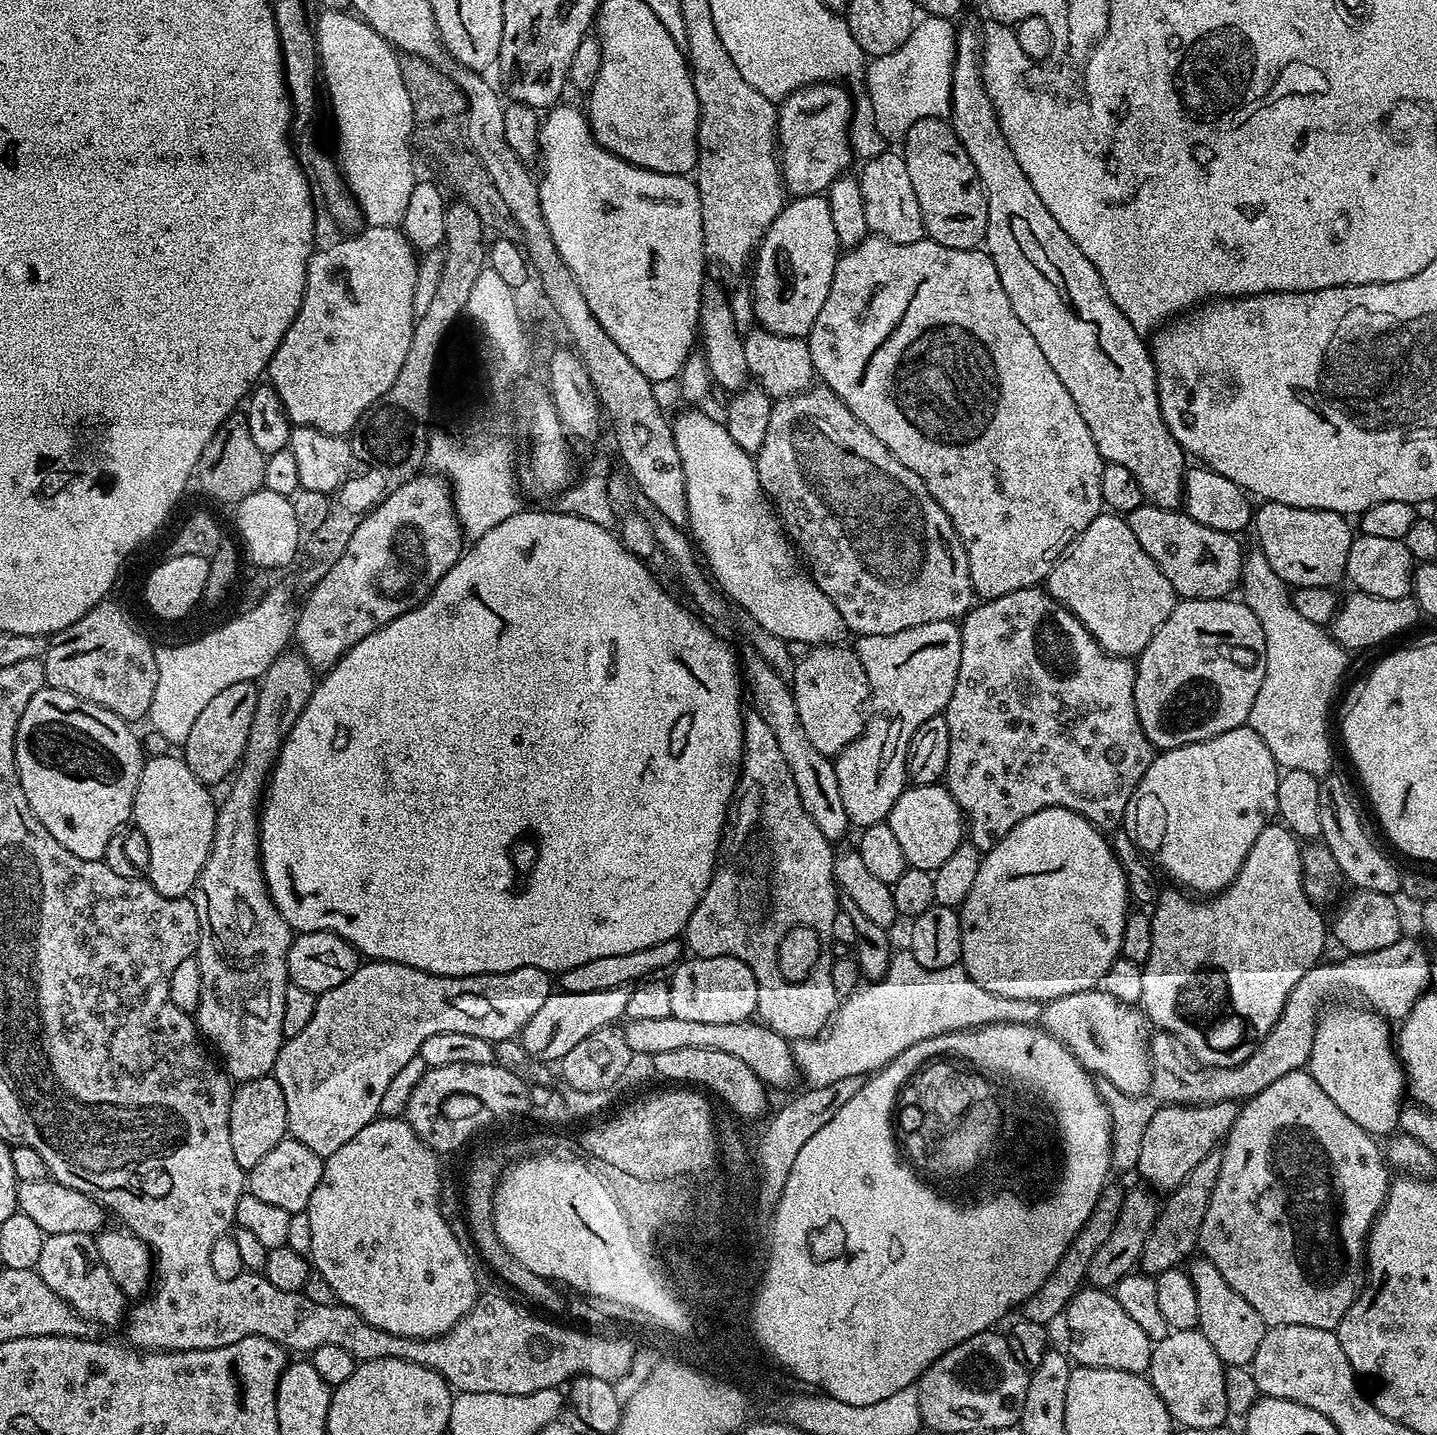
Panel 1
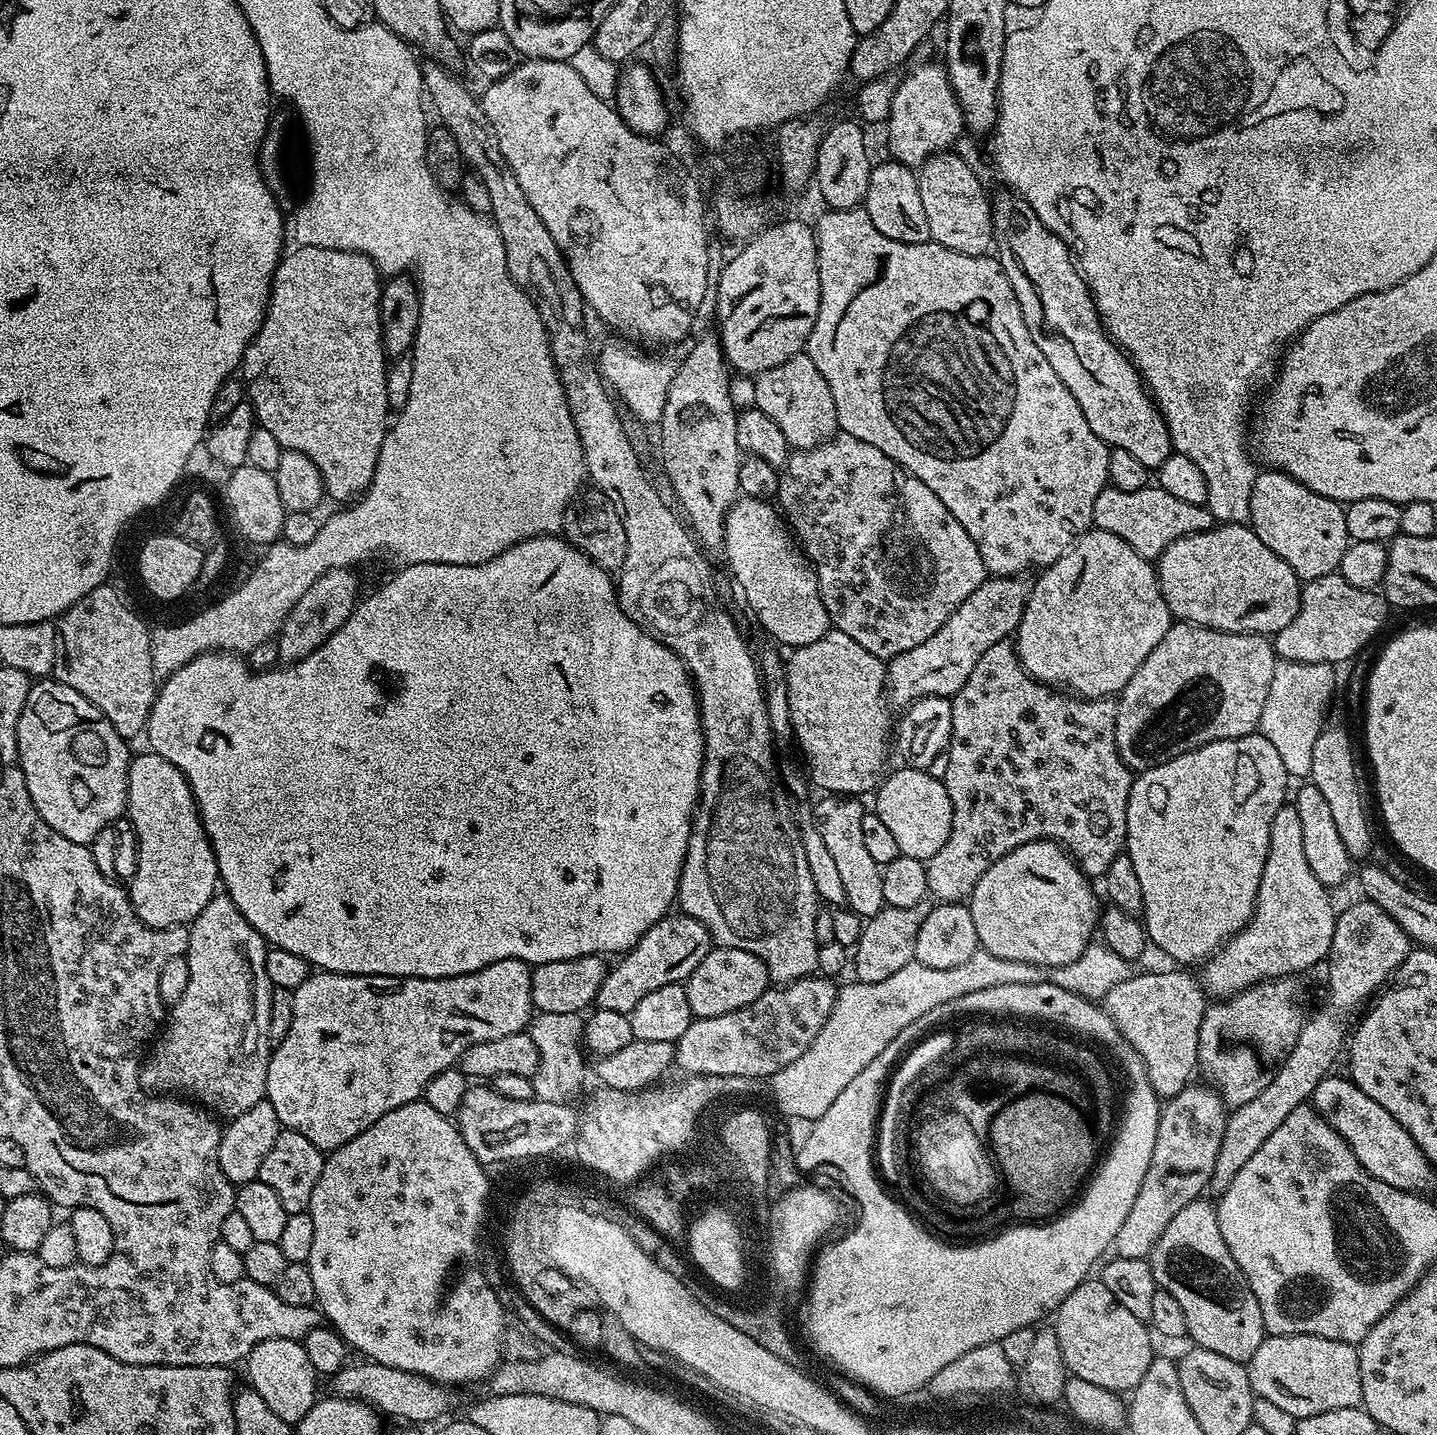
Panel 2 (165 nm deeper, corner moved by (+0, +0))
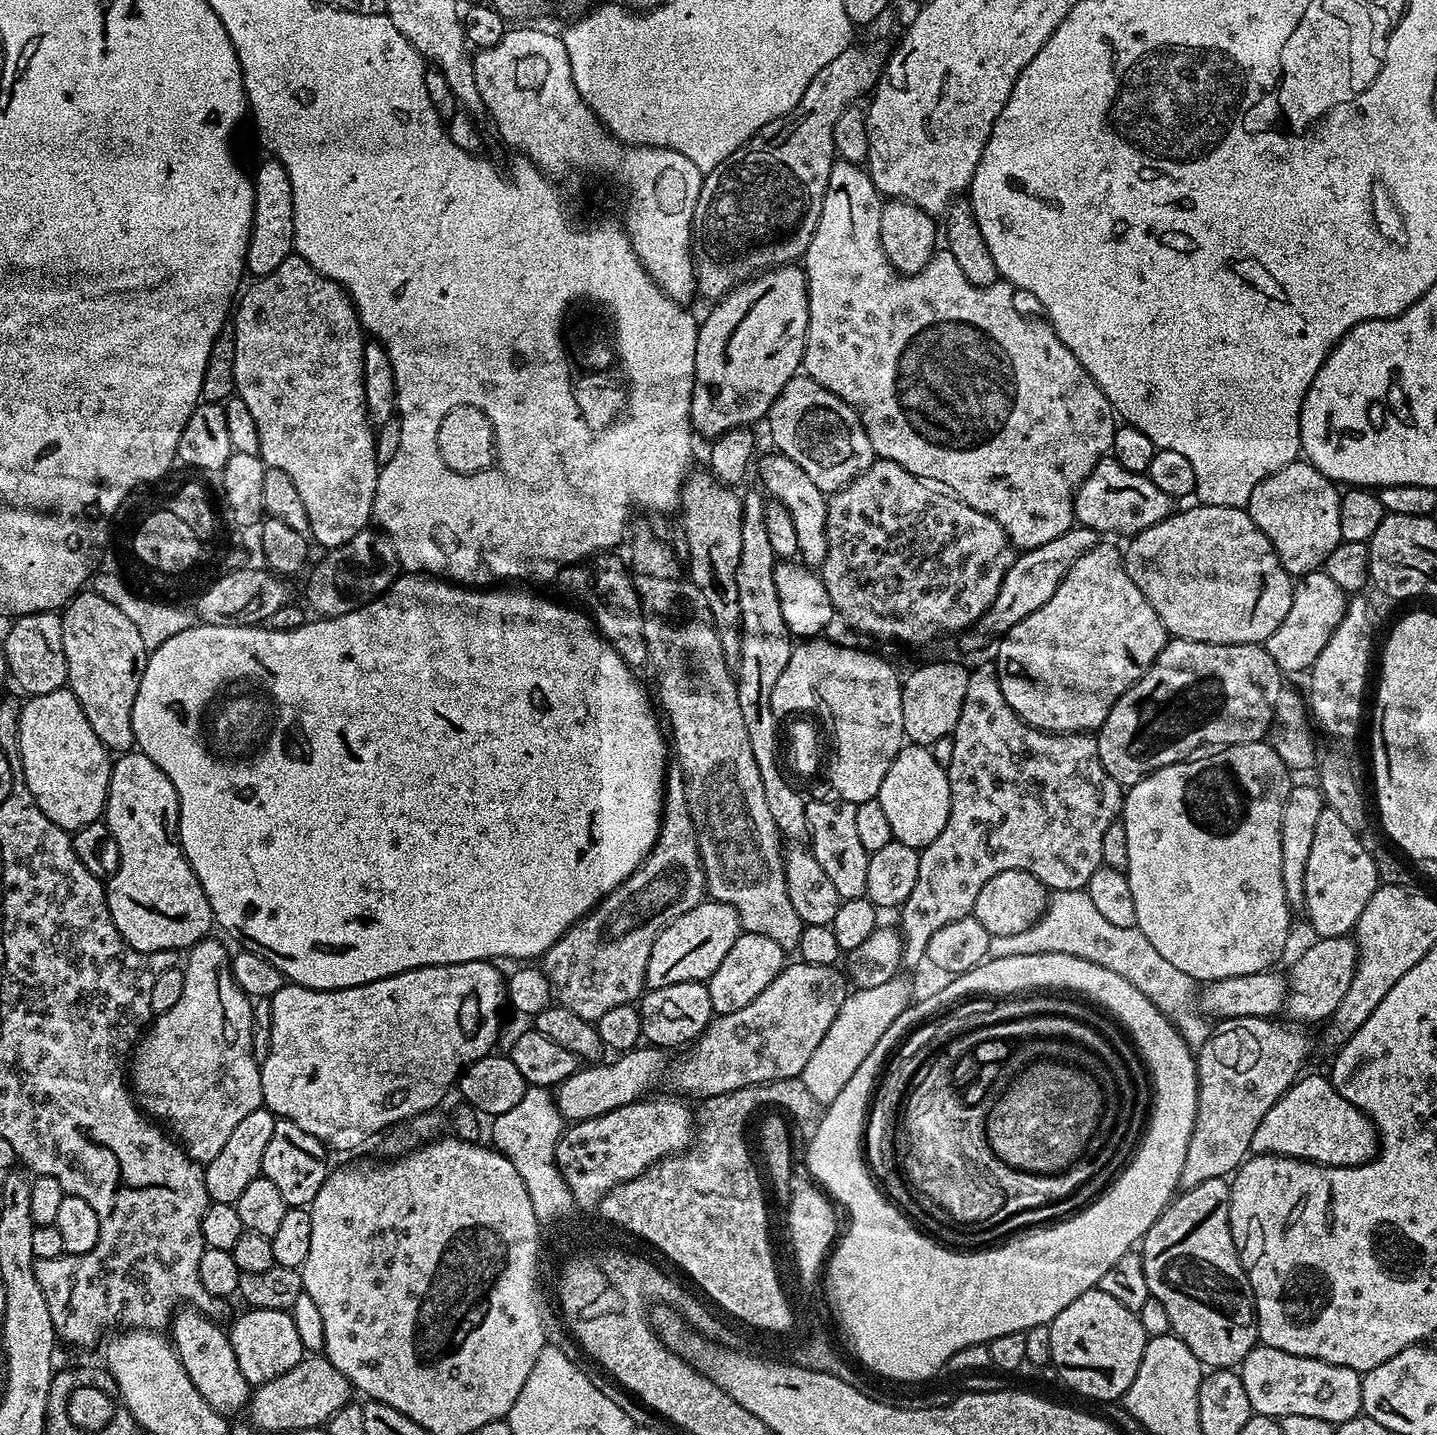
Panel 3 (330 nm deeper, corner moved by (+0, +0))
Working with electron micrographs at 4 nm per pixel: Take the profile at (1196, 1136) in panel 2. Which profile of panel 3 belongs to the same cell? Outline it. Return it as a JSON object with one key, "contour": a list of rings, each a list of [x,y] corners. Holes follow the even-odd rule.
{"contour":[[[1266,1016],[1227,1017],[1221,1023],[1224,1025],[1217,1032],[1215,1029],[1208,1041],[1195,1053],[1198,1106],[1194,1130],[1190,1134],[1190,1146],[1186,1146],[1186,1162],[1182,1162],[1181,1189],[1193,1188],[1198,1186],[1198,1182],[1224,1178],[1235,1173],[1249,1155],[1254,1130],[1258,1130],[1258,1122],[1266,1118],[1266,1110],[1270,1110],[1270,1106],[1274,1106],[1280,1095],[1296,1083],[1301,1075],[1300,1067],[1308,1056],[1308,1036],[1299,1032],[1304,1031],[1299,1027],[1275,1022],[1275,1019]]]}

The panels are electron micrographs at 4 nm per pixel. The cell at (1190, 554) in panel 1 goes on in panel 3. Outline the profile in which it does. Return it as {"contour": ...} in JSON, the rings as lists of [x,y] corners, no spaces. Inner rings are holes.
{"contour":[[[1105,458],[1094,466],[1094,470],[1080,484],[1076,492],[1074,510],[1076,524],[1081,528],[1092,528],[1098,534],[1113,532],[1116,536],[1131,538],[1142,530],[1154,526],[1171,516],[1174,498],[1162,494],[1154,482],[1150,482],[1143,472],[1131,472],[1111,458]]]}

